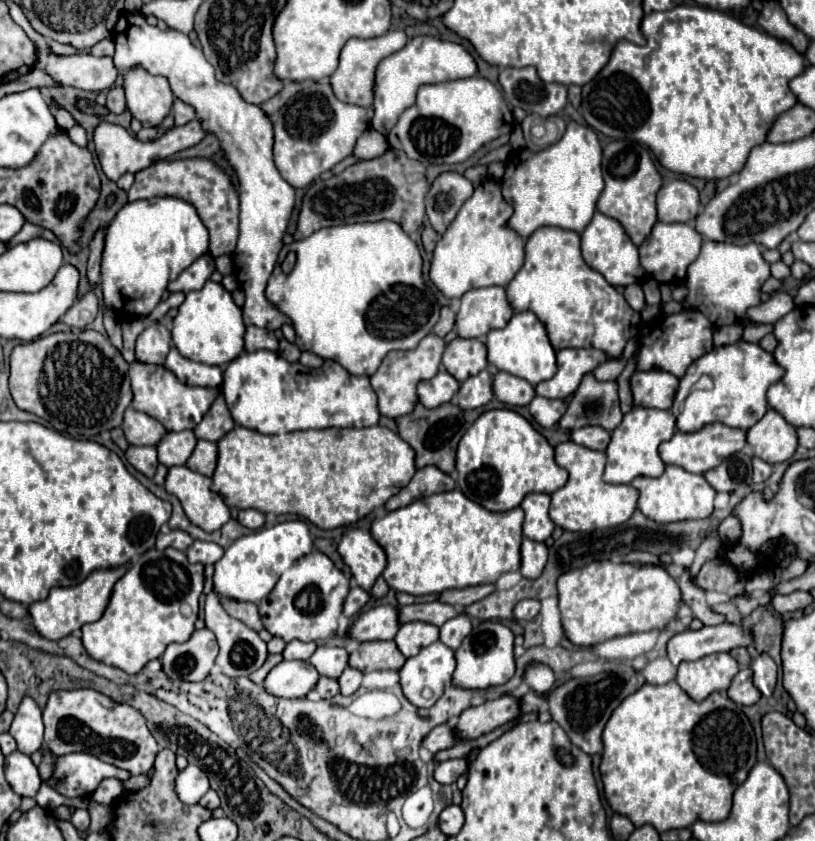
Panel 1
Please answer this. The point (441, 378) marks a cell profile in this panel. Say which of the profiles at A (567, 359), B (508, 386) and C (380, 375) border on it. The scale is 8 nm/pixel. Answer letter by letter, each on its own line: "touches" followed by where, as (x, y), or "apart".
A: apart
B: apart
C: touches (424, 379)

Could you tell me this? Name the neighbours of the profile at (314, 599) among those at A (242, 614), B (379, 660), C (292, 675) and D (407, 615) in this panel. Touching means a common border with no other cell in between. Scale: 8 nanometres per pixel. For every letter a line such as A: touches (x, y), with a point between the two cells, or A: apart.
A: touches (260, 616)
B: apart
C: apart
D: apart

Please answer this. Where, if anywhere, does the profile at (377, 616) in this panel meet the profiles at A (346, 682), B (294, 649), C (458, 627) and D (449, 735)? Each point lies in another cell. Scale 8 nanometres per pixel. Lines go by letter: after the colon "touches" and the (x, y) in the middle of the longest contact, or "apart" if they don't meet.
A: apart
B: apart
C: apart
D: apart

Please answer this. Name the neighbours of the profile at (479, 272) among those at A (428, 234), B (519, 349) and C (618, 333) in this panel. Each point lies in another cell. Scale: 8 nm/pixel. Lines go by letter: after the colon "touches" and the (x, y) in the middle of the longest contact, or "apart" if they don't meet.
A: touches (435, 244)
B: apart
C: touches (520, 265)

